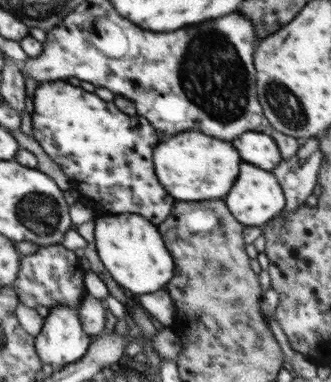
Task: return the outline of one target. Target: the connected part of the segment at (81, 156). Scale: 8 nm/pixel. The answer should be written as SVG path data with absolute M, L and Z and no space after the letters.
M66 80L46 81L37 86L33 98L33 137L45 149L45 153L69 178L70 189L84 195L83 203L94 212L95 217L107 217L120 213L136 213L153 225L165 221L176 202L158 180L155 173L153 150L162 140L145 117L131 117L119 110L113 102L105 102L95 92L87 92Z

